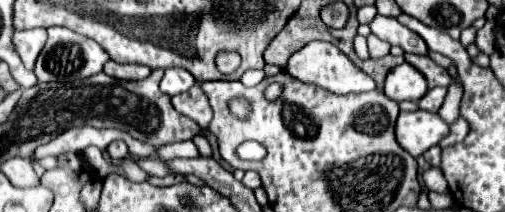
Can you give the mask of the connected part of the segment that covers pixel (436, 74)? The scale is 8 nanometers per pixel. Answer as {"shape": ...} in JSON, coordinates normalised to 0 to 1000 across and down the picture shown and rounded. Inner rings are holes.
{"shape":[[[802,255],[802,283],[810,302],[822,302],[822,321],[830,321],[838,340],[838,358],[846,358],[850,406],[889,406],[897,396],[897,368],[889,358],[885,321],[861,302],[850,264],[830,264],[830,255]]]}

